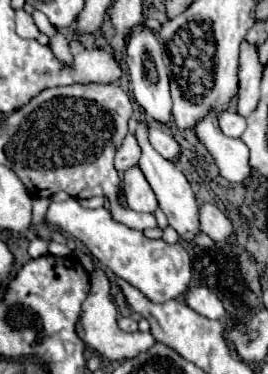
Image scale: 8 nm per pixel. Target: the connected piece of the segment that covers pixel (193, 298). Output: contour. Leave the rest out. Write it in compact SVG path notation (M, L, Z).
M207 285L189 287L185 293L185 303L199 315L207 319L223 319L225 309L215 291Z

